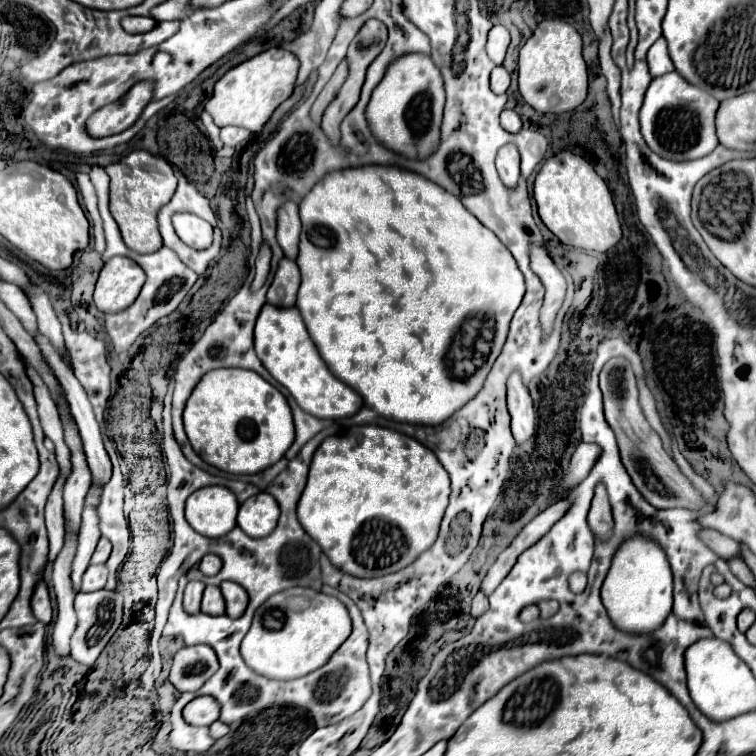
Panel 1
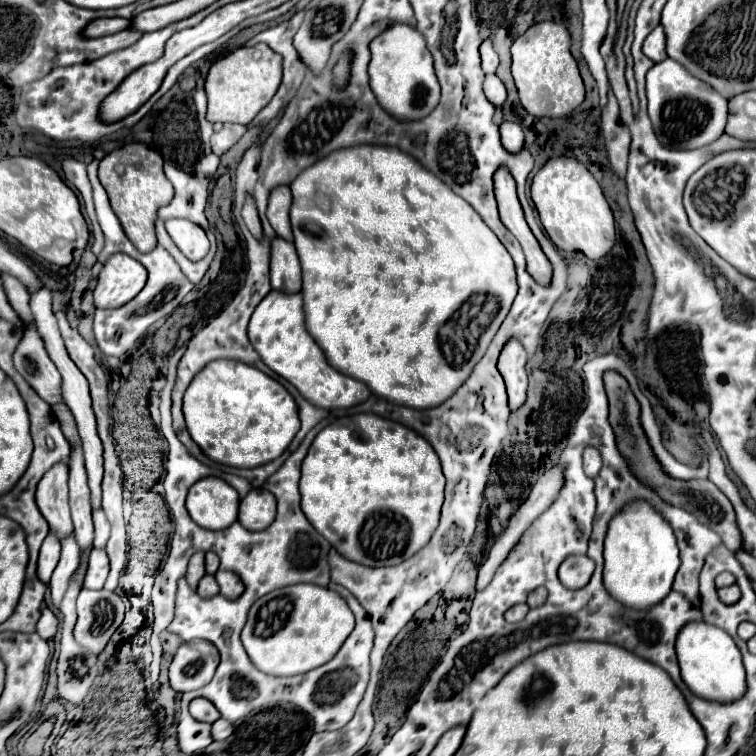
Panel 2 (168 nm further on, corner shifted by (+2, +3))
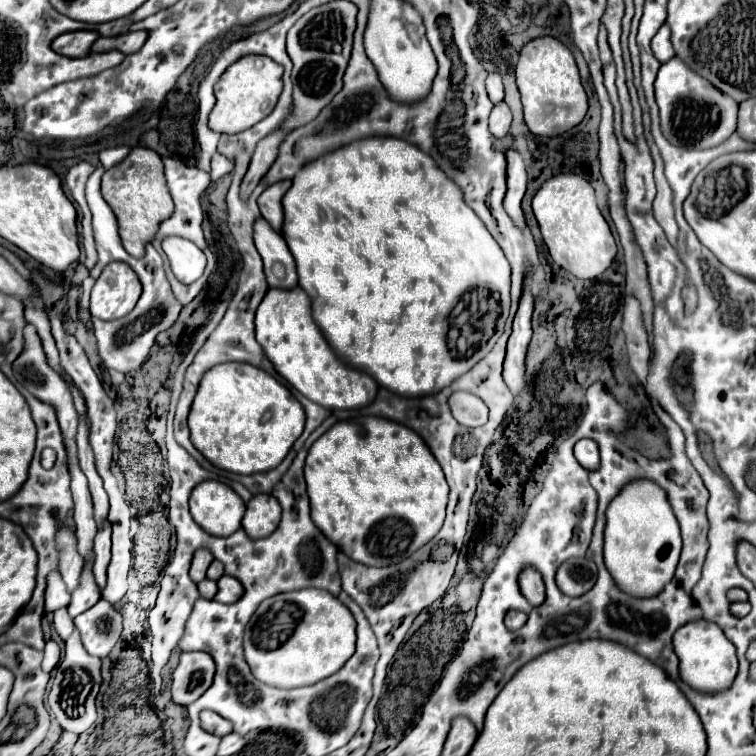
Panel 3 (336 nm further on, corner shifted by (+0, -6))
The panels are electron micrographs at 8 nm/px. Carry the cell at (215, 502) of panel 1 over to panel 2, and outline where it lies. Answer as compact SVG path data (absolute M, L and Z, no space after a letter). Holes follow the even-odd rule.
M216 476L198 480L186 498L186 508L192 520L208 530L224 530L236 522L238 504L238 492Z

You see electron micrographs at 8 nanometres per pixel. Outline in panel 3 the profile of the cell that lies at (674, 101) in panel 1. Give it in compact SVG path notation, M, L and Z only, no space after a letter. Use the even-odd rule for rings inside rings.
M670 59L658 71L654 81L656 103L660 107L660 127L664 137L678 147L710 149L720 145L736 131L738 103L694 73L686 63Z

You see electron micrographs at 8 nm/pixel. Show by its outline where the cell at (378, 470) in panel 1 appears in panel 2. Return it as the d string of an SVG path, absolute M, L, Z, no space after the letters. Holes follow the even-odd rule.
M354 414L354 416L344 416L332 424L328 424L324 430L318 432L314 438L304 462L302 462L302 478L300 478L300 494L302 494L302 512L308 516L310 524L326 536L326 540L348 560L356 560L358 564L368 564L368 566L392 566L400 564L402 560L412 558L432 536L432 532L438 526L440 518L440 508L444 502L444 474L440 472L440 460L436 460L434 448L418 434L412 432L412 428L402 426L400 422L386 420L376 414Z

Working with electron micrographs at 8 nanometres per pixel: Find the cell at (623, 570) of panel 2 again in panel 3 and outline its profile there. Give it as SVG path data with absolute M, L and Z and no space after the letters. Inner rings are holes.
M640 479L628 483L608 505L606 509L606 531L604 531L604 563L614 577L616 585L630 593L632 597L652 597L654 593L660 593L668 581L674 579L674 571L680 559L682 539L680 539L680 527L672 513L672 507L666 499L666 493L658 489L656 483Z

